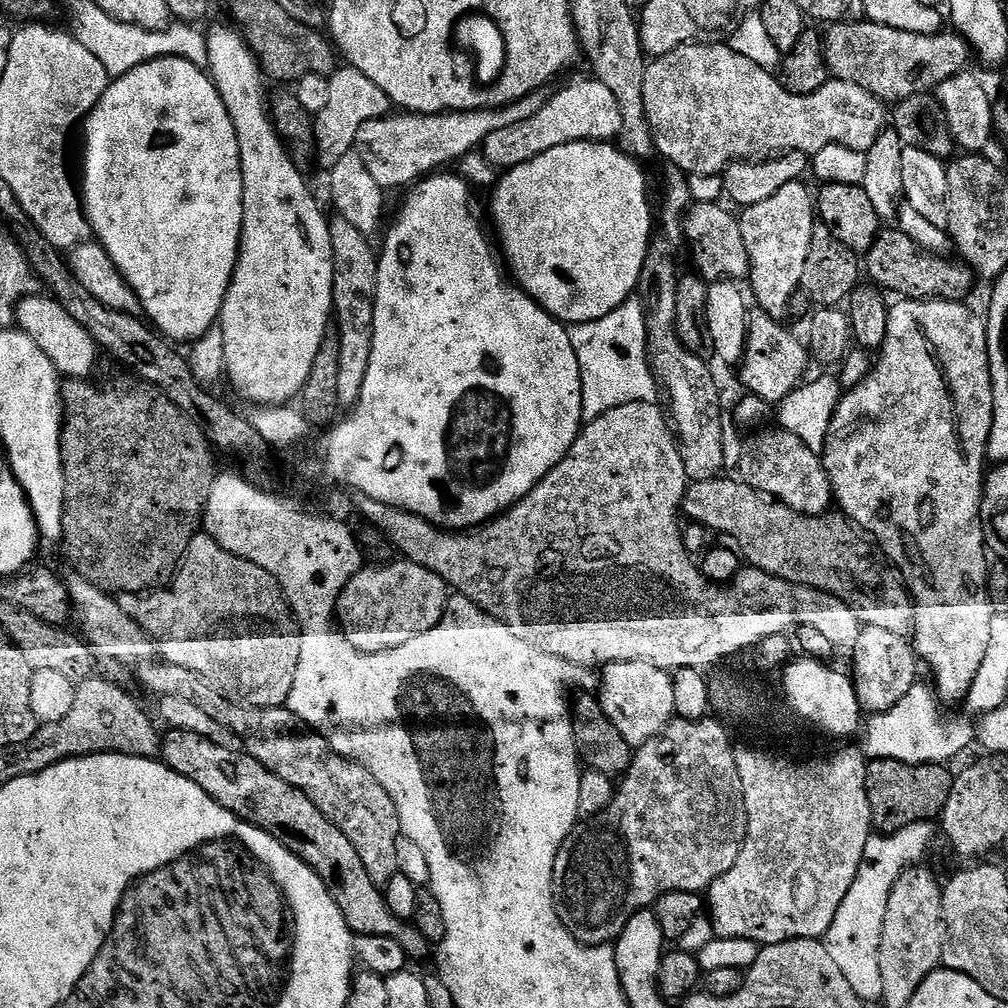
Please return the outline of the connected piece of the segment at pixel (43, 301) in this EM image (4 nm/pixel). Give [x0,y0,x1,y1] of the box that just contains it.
[16,294,98,380]

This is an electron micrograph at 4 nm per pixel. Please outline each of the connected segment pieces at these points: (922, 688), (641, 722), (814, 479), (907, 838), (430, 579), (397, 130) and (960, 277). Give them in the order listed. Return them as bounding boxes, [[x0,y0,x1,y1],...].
[[864,682,978,765],[598,662,676,750],[738,430,833,516],[822,822,932,1002],[335,558,449,652],[356,91,546,190],[866,226,978,302]]

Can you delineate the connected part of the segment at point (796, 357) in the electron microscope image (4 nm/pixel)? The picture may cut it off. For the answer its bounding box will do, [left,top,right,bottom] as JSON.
[738,311,810,406]

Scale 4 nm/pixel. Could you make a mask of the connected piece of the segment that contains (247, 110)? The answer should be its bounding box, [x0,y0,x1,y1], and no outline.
[207,23,336,406]

